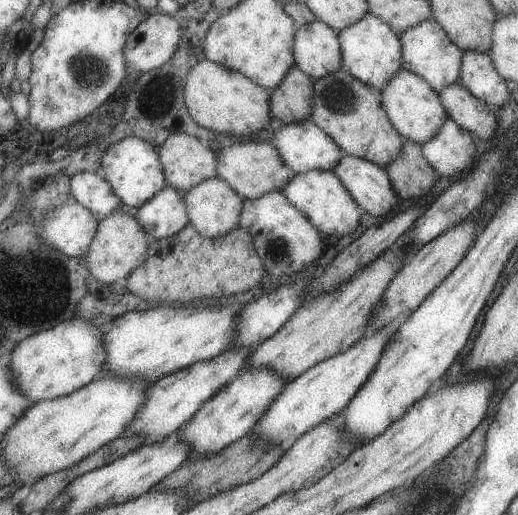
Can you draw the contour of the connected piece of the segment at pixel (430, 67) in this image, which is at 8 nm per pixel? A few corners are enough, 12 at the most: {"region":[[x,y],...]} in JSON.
{"region":[[434,21],[399,34],[402,70],[435,92],[458,82],[462,52]]}

